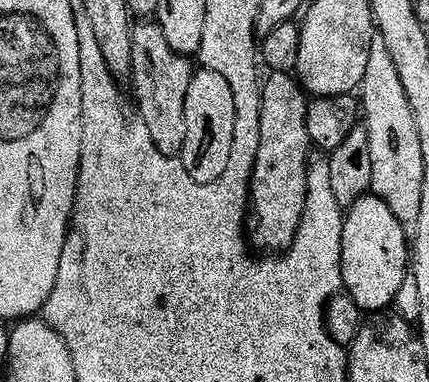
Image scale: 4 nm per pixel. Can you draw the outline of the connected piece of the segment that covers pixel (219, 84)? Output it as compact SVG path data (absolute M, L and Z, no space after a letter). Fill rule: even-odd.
M199 70L189 82L189 94L185 98L185 146L181 159L185 170L199 184L208 184L229 166L229 154L233 150L235 133L235 103L233 90L220 72Z

